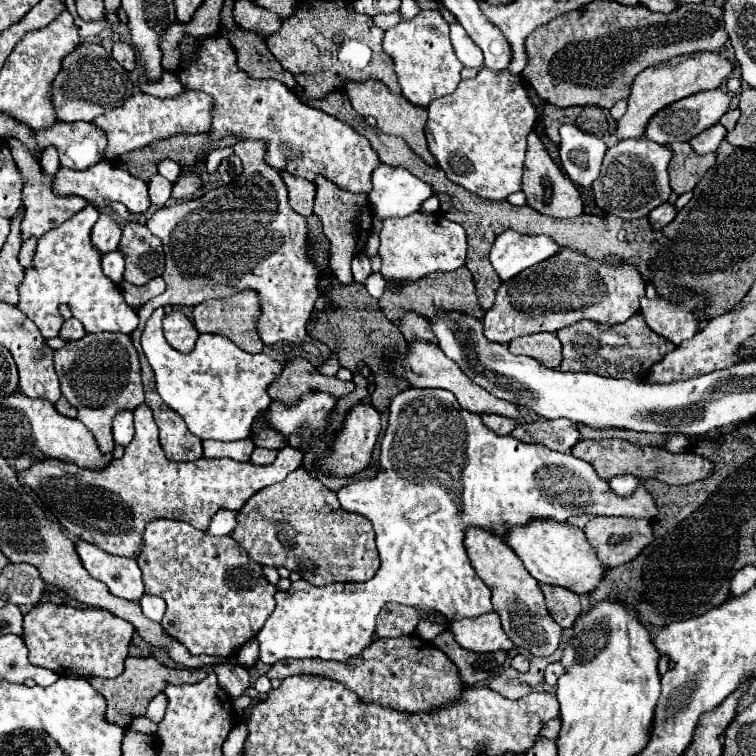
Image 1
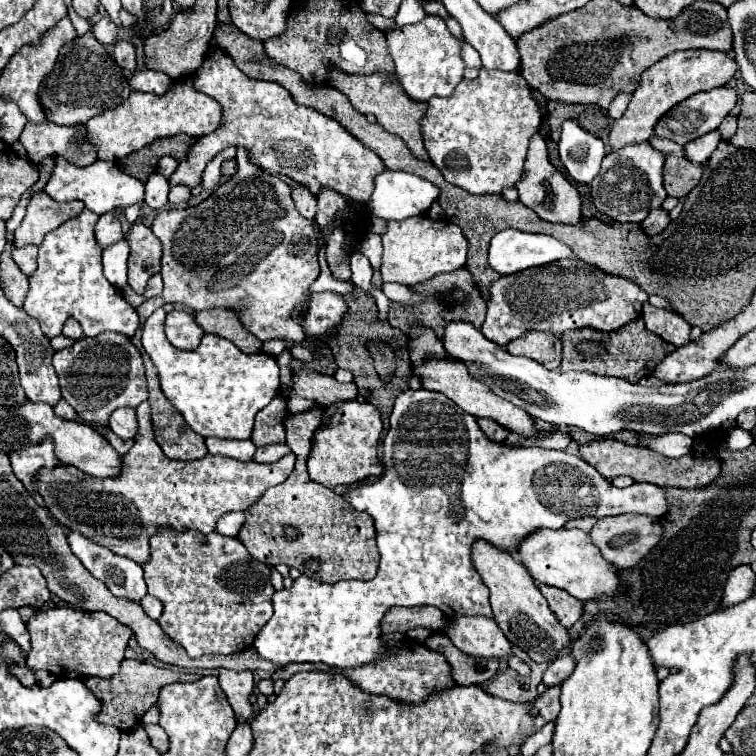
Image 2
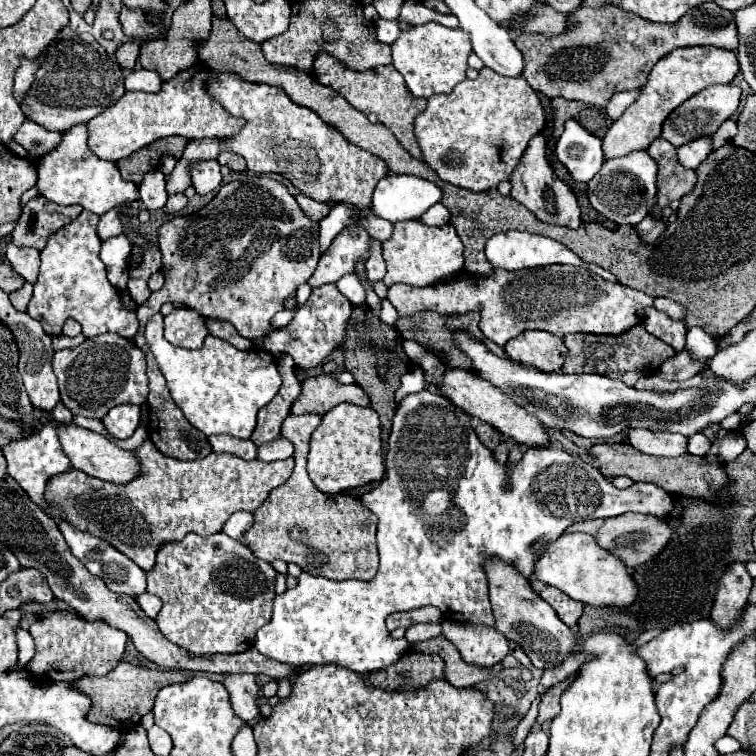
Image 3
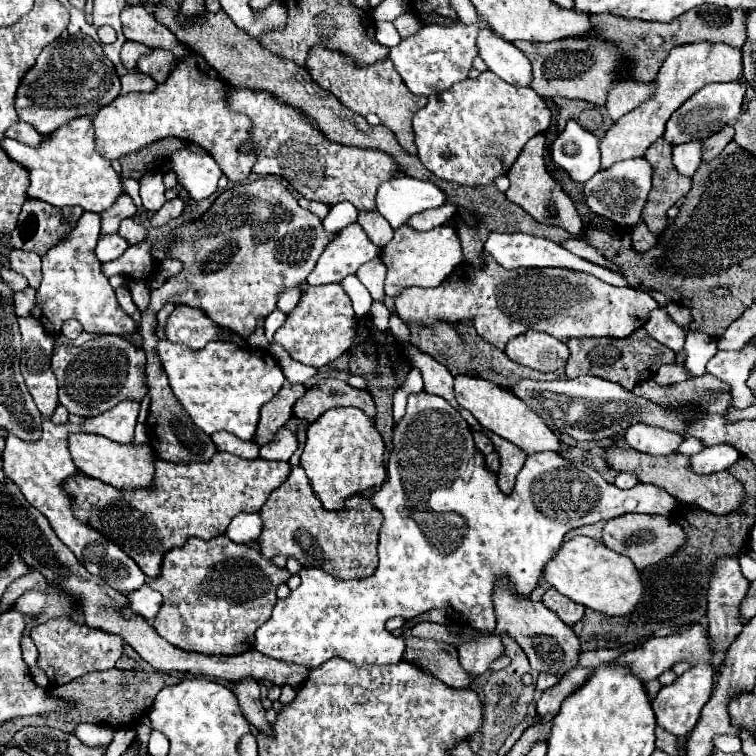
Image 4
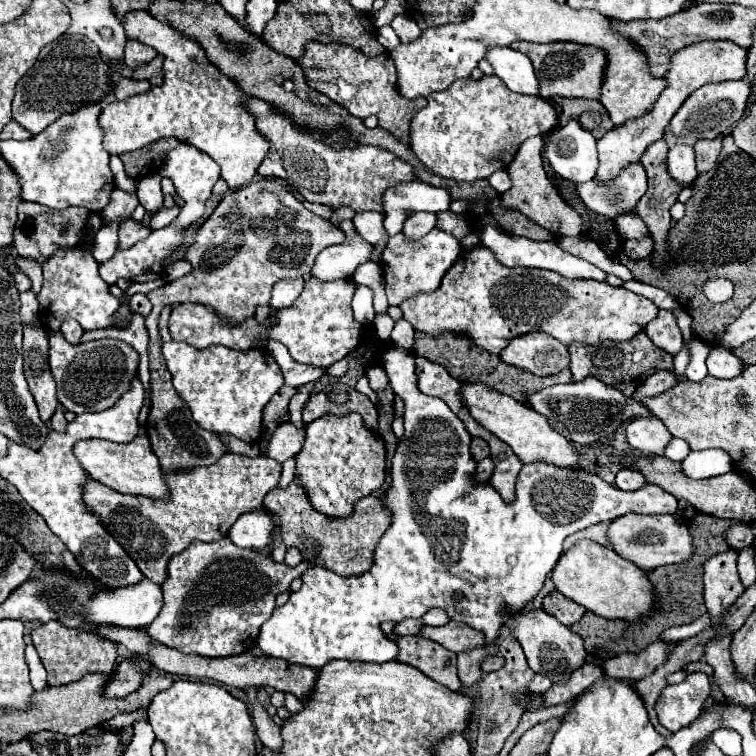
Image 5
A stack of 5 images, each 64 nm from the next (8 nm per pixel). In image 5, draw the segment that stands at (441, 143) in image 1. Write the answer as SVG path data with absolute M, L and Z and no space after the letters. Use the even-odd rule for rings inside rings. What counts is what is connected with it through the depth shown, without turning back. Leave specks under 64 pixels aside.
M484 76L480 80L464 78L456 80L442 92L428 96L426 108L422 108L410 122L410 148L420 158L420 162L434 174L452 180L484 180L496 170L508 168L520 144L530 136L540 136L550 132L558 124L556 108L542 98L528 98L522 94L512 94L498 76Z

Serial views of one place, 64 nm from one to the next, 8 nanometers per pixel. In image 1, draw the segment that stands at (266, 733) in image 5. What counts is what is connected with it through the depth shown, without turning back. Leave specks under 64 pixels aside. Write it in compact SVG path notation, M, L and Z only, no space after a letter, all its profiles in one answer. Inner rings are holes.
M222 664L222 666L214 666L214 672L218 676L220 688L230 696L230 700L244 696L246 688L250 688L250 674L244 666Z

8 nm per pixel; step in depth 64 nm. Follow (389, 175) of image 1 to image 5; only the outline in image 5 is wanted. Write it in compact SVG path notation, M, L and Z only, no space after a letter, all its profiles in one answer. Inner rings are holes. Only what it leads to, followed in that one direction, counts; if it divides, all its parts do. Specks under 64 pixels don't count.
M420 180L400 184L392 190L384 192L384 228L388 238L398 234L404 226L404 220L408 218L406 212L424 210L424 212L442 212L448 210L452 204L452 198L448 190L434 188L430 184L424 184Z

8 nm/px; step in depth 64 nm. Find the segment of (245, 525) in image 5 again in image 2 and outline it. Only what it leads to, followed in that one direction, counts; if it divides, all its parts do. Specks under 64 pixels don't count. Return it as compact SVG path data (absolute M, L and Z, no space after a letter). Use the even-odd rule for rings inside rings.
M232 512L232 514L224 514L224 518L220 518L220 522L216 524L216 532L224 534L224 536L238 536L242 524L244 524L244 512Z

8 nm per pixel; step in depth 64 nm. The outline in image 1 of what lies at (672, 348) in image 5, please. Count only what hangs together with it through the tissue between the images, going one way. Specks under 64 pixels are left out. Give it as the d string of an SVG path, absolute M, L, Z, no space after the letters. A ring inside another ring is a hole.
M656 296L654 300L642 298L640 300L642 316L646 324L672 344L680 346L684 340L690 340L696 334L698 318L696 318L696 304L706 304L702 296L690 296L682 304L674 304L666 298Z

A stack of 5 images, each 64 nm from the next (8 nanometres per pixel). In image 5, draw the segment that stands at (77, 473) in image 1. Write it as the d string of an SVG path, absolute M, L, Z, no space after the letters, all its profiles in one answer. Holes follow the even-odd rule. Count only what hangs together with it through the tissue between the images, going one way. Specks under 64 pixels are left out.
M228 452L212 466L190 472L164 472L164 478L170 488L170 498L164 502L118 494L94 480L88 482L84 494L84 500L100 516L106 530L136 560L140 572L156 584L166 580L168 560L174 554L186 550L194 540L214 542L224 538L240 514L260 508L264 496L278 486L280 464L268 456L248 458Z

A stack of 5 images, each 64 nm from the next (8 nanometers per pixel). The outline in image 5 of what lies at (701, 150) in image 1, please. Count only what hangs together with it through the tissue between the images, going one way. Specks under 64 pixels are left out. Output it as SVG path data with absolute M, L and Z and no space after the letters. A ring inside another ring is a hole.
M678 144L668 150L666 166L668 166L668 174L672 176L672 180L678 182L680 186L690 186L698 176L692 146L686 146L686 144Z

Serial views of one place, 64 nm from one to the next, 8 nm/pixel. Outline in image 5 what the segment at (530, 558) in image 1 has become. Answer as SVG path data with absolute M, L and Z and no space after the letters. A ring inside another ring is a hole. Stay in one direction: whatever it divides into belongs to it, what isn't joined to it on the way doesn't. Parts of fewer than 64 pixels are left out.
M580 540L574 544L554 566L552 580L566 598L608 620L638 622L646 618L656 604L654 586L648 582L646 572L612 548L604 548L592 540Z

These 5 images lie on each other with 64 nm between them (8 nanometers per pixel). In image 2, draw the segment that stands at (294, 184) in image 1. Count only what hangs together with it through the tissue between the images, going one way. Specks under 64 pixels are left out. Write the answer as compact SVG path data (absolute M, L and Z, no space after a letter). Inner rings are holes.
M296 186L294 190L292 190L292 198L294 198L294 202L296 202L296 208L298 208L298 212L304 216L304 218L308 218L308 220L314 220L316 218L316 198L308 192L308 188L304 188L304 186Z

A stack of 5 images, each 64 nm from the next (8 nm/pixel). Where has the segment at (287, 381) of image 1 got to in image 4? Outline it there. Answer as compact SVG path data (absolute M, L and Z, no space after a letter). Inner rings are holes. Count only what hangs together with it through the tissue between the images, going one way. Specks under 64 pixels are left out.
M332 378L332 386L314 386L314 388L310 388L294 404L294 414L300 420L314 422L326 410L340 408L340 406L354 406L354 408L364 410L364 414L370 416L370 418L376 416L376 408L374 408L370 392L362 392L358 388L352 388L348 382L336 380L336 378Z

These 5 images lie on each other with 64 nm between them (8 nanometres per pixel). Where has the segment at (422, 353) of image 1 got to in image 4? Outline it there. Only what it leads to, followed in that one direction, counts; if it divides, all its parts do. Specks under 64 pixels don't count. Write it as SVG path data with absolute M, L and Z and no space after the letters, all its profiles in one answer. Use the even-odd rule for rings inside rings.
M456 376L454 378L454 394L456 394L458 404L462 408L470 410L472 416L486 430L490 430L490 432L502 436L504 440L512 442L526 456L532 456L532 454L538 454L538 452L556 452L556 454L562 454L562 442L560 442L560 438L546 426L546 422L534 410L530 410L512 392L500 390L498 386L494 386L492 382L486 382L486 380L468 378L468 376Z

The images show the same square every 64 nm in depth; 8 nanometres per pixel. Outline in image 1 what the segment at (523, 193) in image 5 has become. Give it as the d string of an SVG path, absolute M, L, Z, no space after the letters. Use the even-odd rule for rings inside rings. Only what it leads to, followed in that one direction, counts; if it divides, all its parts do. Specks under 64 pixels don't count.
M534 132L528 136L528 152L526 152L524 176L522 176L522 192L526 194L526 204L544 216L550 216L556 220L566 220L566 218L572 220L572 218L582 214L582 200L580 200L576 186L554 164L554 160L546 152L542 140Z

